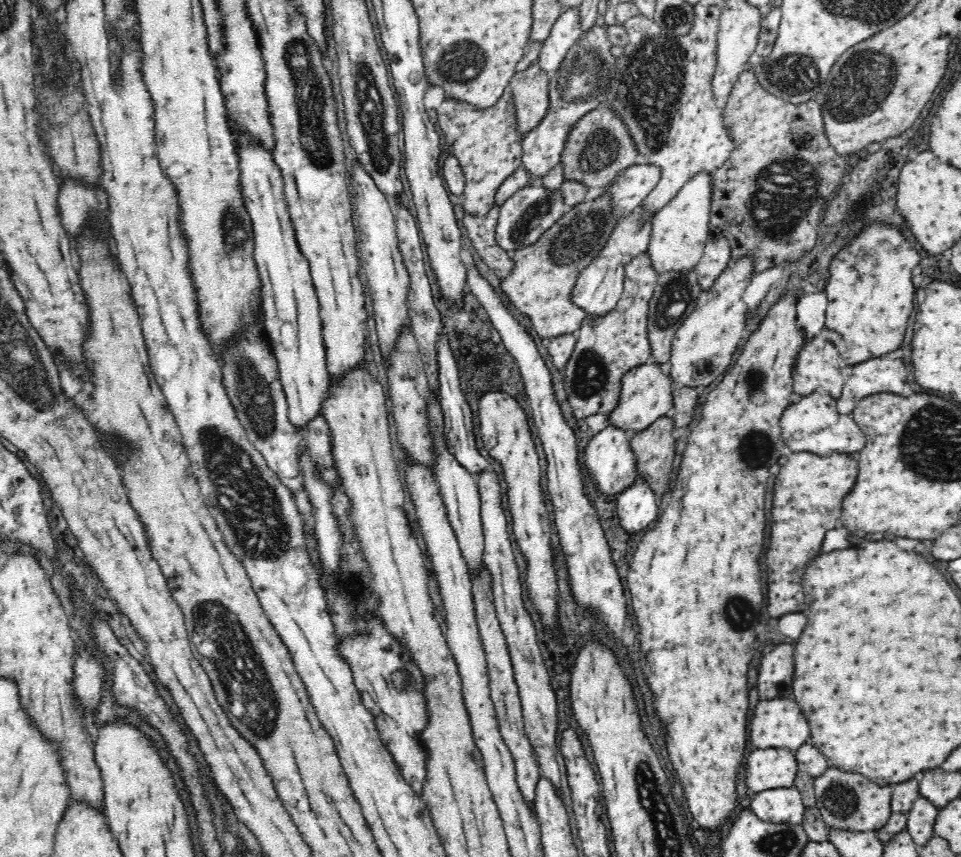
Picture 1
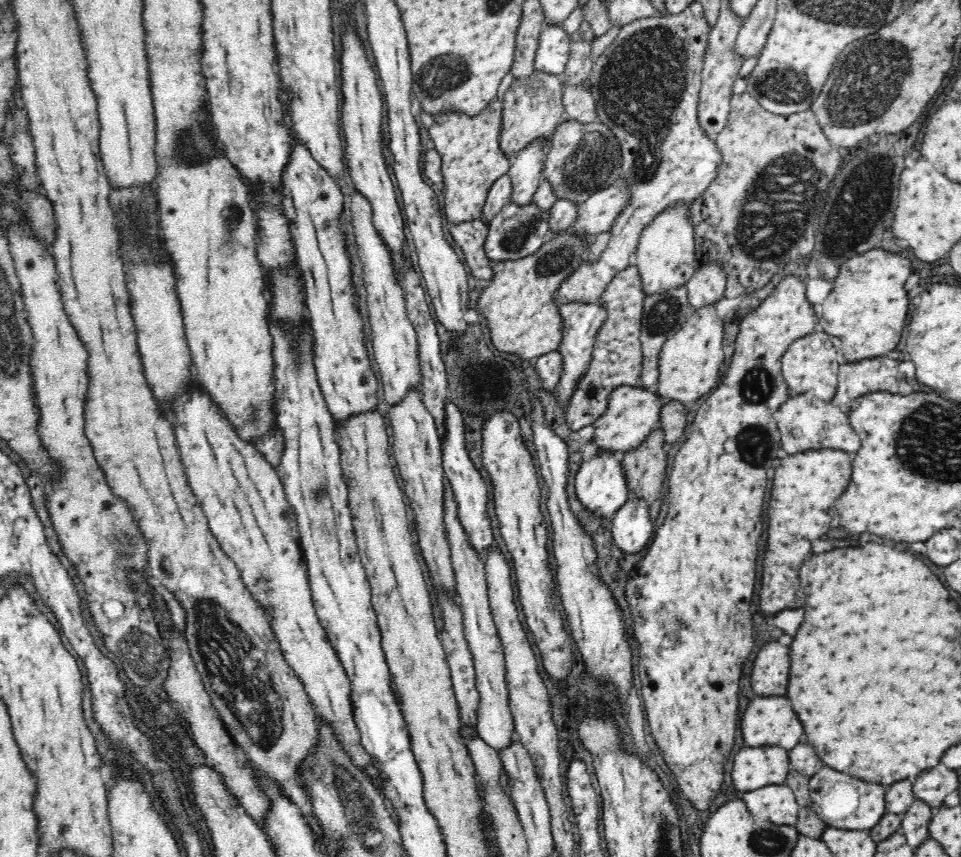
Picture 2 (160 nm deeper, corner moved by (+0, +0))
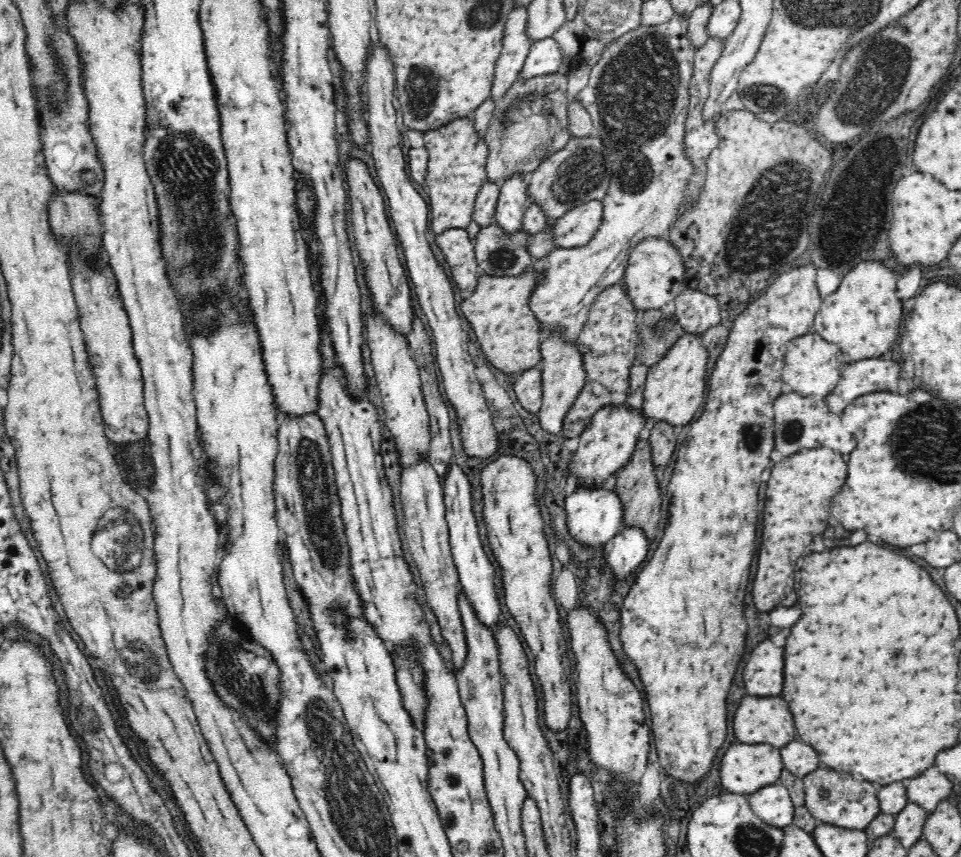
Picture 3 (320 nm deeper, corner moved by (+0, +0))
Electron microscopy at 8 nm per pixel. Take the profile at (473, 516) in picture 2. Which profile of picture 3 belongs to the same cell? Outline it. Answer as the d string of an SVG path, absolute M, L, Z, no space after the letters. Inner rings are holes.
M453 462L446 473L446 480L443 483L444 493L444 518L448 523L448 536L450 541L450 550L452 560L454 561L459 576L460 588L462 593L466 595L468 603L472 605L472 611L476 615L476 619L486 625L492 635L495 630L505 622L500 610L500 604L496 597L496 569L488 560L488 556L484 553L482 542L478 537L478 524L472 513L472 493L470 493L470 482L466 478L466 474L462 472L460 466Z

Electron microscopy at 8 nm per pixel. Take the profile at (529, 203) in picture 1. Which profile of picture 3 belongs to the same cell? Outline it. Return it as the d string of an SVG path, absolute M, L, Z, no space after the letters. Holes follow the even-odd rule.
M500 226L481 228L474 240L474 256L482 276L524 276L531 261L526 251L528 235L522 231L509 238Z

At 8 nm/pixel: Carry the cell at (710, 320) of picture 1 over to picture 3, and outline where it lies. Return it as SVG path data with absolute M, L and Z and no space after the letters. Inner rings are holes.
M684 336L670 347L663 359L648 372L642 388L643 404L640 413L646 420L658 421L675 426L687 425L698 412L700 404L704 404L706 396L706 362L708 352L701 344L702 336Z

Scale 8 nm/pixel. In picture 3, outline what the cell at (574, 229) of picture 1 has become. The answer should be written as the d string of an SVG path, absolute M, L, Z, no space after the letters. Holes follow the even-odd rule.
M527 270L524 276L482 276L476 280L474 292L460 303L462 316L474 331L482 357L504 374L524 372L540 363L540 346L544 337L540 323L528 307L528 298L536 286L536 277Z

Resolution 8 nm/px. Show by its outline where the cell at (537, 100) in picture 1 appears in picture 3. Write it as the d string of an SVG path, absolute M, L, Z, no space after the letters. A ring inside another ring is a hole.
M563 71L532 77L530 80L518 79L495 103L492 116L486 128L486 182L500 186L512 175L528 176L537 166L563 150L570 139L568 130L568 101L566 86L568 76Z

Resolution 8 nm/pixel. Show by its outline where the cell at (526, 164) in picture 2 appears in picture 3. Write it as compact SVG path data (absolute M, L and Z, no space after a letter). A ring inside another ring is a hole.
M512 175L499 187L498 203L492 224L500 226L509 238L521 231L525 211L530 206L526 193L527 177Z

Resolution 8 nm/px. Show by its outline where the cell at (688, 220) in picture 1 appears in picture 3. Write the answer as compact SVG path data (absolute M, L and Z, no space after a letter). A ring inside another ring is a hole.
M667 236L648 238L638 243L630 253L624 277L618 285L624 287L628 299L637 311L671 307L675 298L686 287L685 267L678 249L669 243Z

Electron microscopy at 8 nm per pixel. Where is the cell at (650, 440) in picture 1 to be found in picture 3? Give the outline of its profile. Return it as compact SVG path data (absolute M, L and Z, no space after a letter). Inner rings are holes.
M639 440L634 446L634 452L630 460L615 474L616 485L614 493L622 501L622 520L625 527L636 527L642 529L650 544L658 534L660 526L660 490L656 483L656 472L652 465L652 451L650 451L649 440Z

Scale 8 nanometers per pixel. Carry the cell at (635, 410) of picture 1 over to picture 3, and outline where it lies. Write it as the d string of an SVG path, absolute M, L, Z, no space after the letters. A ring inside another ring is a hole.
M626 405L619 407L602 407L590 420L590 424L579 436L577 449L572 452L567 465L567 476L574 476L576 488L602 487L604 483L616 474L630 460L638 434L644 429L647 420L640 410L628 409Z

